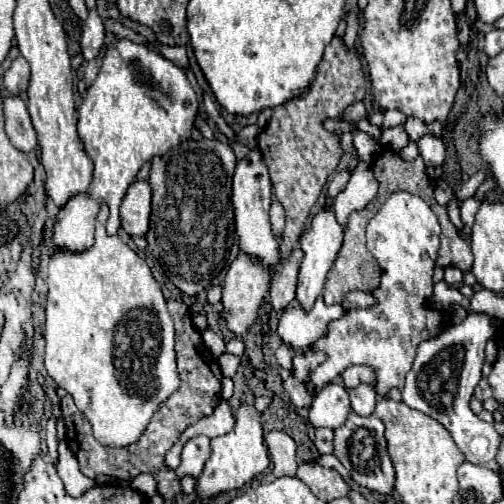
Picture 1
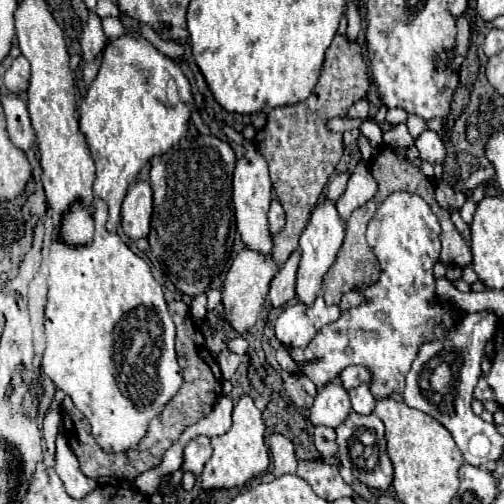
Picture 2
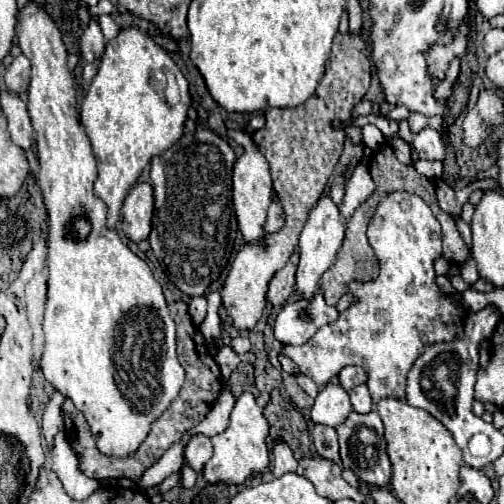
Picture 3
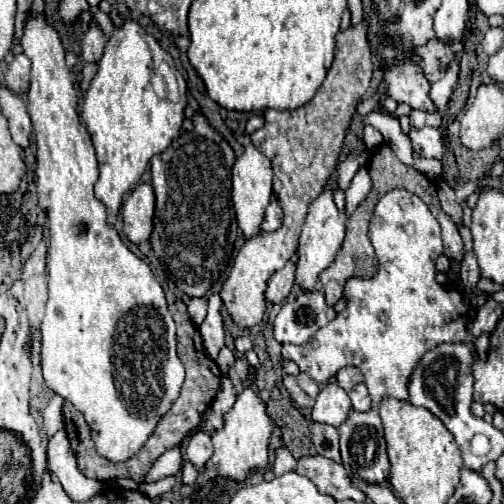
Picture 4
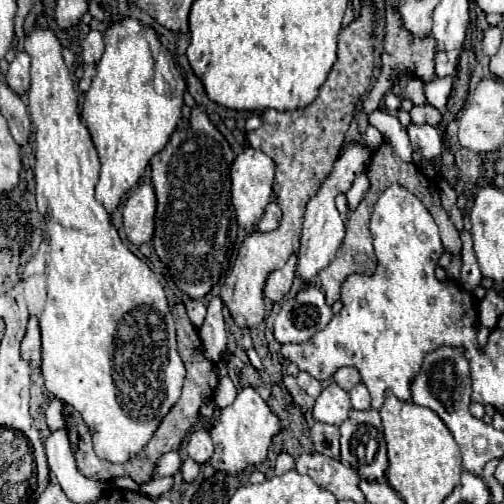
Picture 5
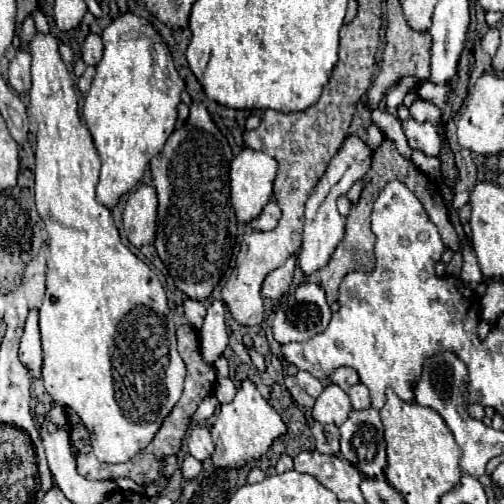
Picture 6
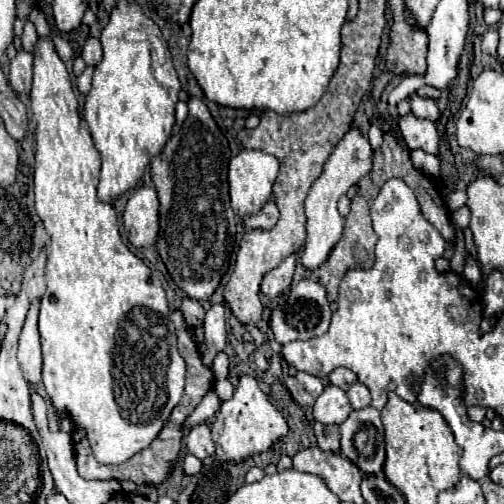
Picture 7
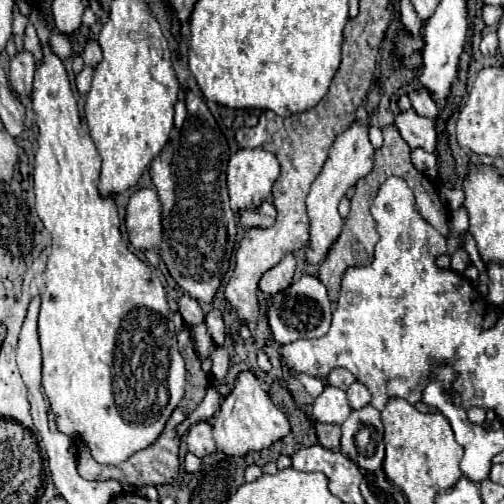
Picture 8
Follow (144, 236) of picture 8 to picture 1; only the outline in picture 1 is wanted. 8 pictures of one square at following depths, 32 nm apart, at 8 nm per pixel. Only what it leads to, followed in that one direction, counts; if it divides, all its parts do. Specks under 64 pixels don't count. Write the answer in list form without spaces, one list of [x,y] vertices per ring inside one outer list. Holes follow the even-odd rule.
[[[136,180],[120,206],[120,218],[122,218],[122,230],[136,238],[146,236],[148,224],[150,224],[150,210],[152,210],[152,190],[150,184],[144,180]]]

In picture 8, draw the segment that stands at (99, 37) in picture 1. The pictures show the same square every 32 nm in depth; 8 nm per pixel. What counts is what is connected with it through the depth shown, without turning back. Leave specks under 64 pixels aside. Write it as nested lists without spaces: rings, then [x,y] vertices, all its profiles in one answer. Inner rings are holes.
[[[90,40],[90,42],[86,44],[86,48],[84,48],[84,52],[82,52],[82,58],[84,58],[84,64],[86,64],[86,66],[96,68],[96,66],[100,64],[102,52],[100,52],[100,46],[98,46],[96,40]]]

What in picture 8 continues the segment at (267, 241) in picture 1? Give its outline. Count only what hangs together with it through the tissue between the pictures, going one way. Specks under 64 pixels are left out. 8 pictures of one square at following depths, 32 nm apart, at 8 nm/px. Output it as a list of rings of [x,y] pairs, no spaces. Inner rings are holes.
[[[240,148],[228,162],[226,184],[232,210],[258,206],[270,196],[272,184],[280,176],[276,156],[262,148]]]

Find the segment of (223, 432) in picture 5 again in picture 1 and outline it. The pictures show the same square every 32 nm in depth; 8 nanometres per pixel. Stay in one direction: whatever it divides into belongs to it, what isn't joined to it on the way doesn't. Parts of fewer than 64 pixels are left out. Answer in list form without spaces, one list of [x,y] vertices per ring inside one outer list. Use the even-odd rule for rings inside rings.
[[[242,402],[234,410],[234,418],[236,418],[236,424],[234,424],[232,432],[228,432],[226,436],[212,438],[212,456],[208,458],[204,472],[198,478],[200,496],[216,496],[218,492],[242,488],[254,476],[262,474],[270,464],[268,448],[264,444],[264,428],[260,424],[260,412],[252,404]]]

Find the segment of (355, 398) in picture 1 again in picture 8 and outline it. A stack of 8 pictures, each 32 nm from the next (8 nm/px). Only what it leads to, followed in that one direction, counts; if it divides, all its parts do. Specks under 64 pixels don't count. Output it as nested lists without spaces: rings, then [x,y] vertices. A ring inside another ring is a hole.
[[[354,382],[354,384],[346,390],[346,394],[348,394],[348,402],[350,402],[350,406],[352,406],[354,410],[360,410],[360,408],[364,408],[364,406],[370,402],[370,392],[368,392],[368,388],[366,388],[364,384],[360,384],[360,382]]]

